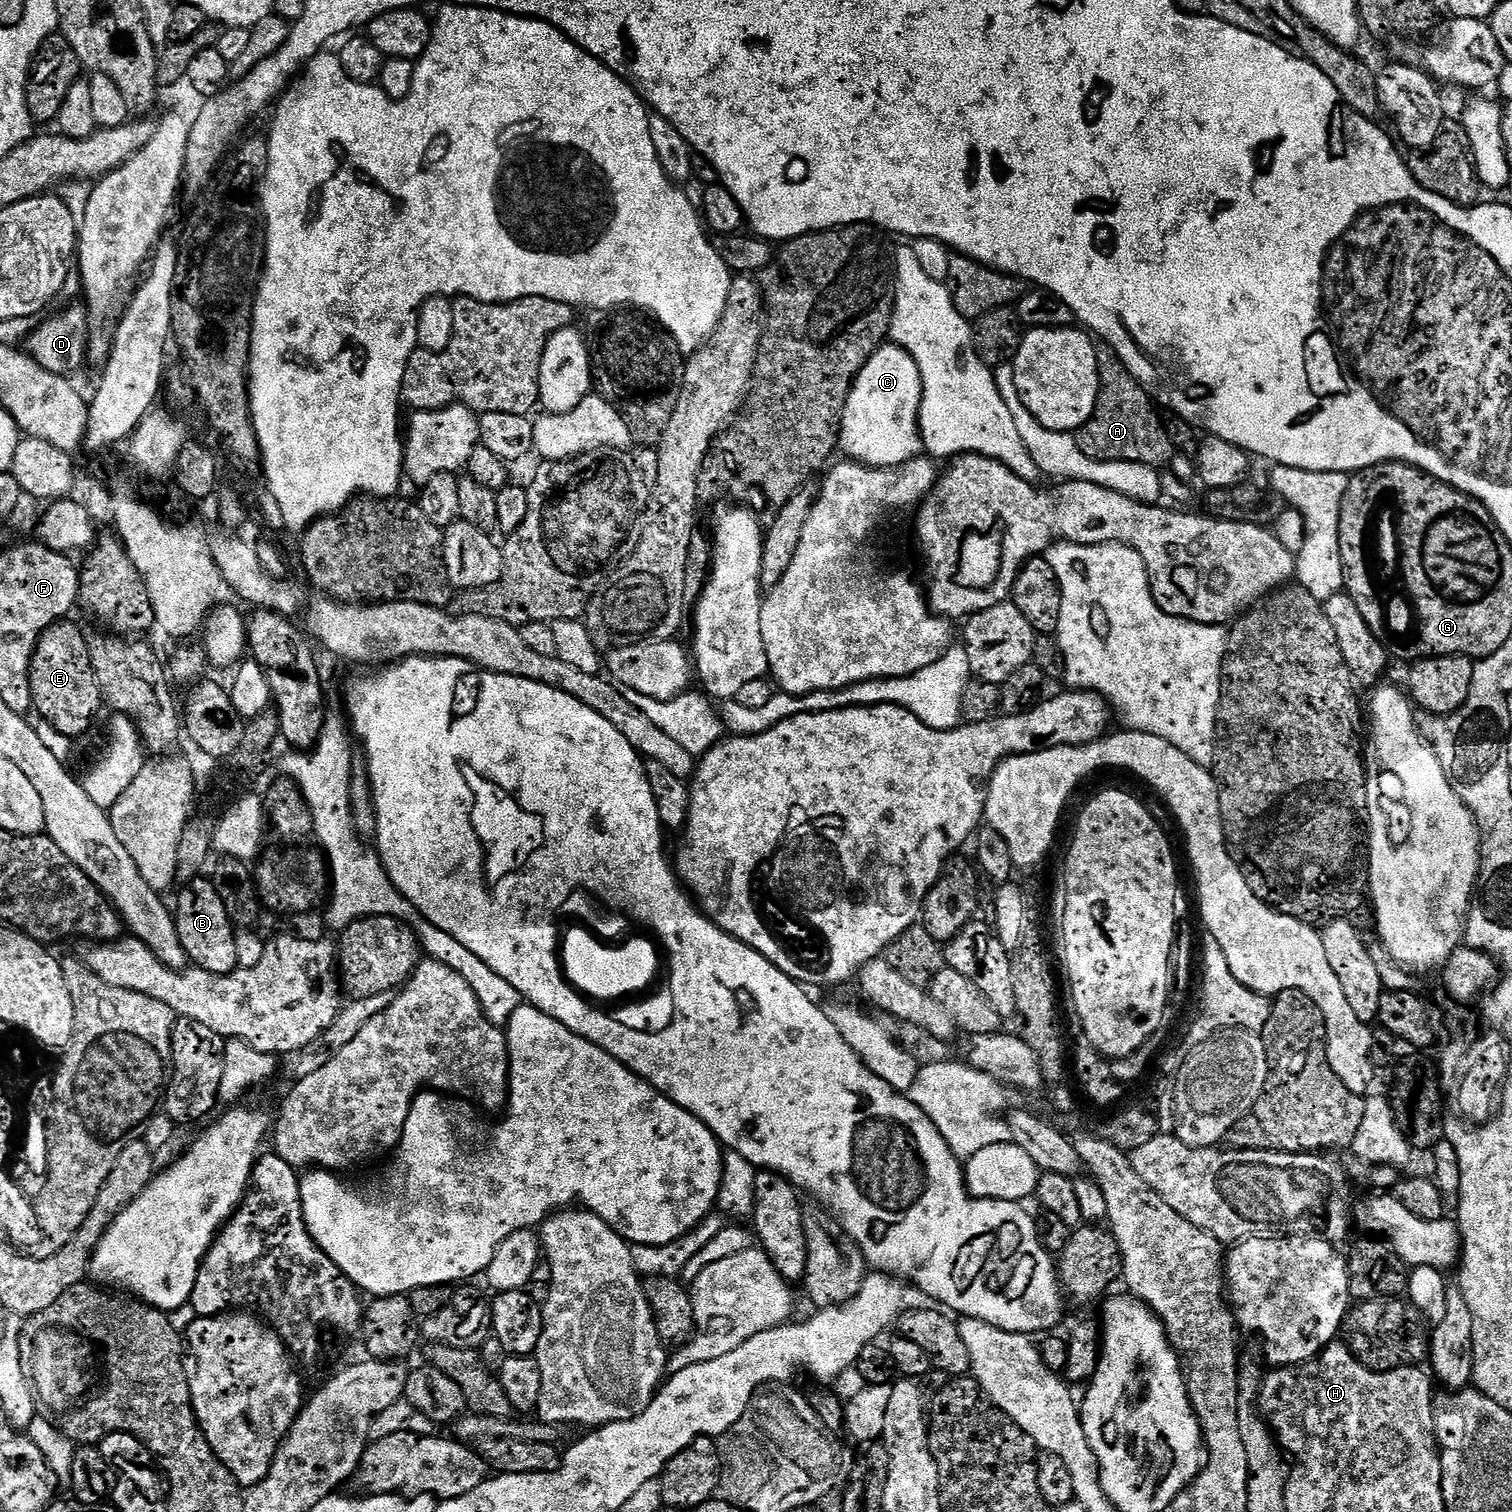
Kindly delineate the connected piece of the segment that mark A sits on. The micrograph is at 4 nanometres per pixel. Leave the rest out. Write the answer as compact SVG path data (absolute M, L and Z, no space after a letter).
M1100 342L1096 344L1096 361L1100 389L1094 406L1094 414L1075 433L1078 446L1086 458L1097 462L1121 460L1161 466L1174 455L1172 439L1168 437L1165 421L1160 421L1157 405L1148 391L1130 374L1130 370L1118 358L1114 346Z

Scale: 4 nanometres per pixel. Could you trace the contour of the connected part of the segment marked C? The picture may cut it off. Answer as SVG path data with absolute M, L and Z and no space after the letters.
M896 343L881 344L880 349L866 362L866 366L862 366L858 378L852 382L852 389L846 398L846 406L840 419L839 451L844 451L849 461L867 464L870 468L897 468L908 460L917 459L922 452L919 422L922 400L923 379L914 358Z

